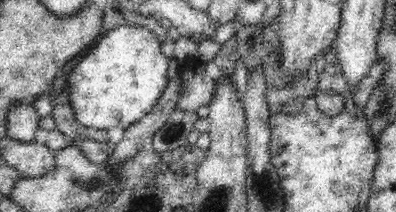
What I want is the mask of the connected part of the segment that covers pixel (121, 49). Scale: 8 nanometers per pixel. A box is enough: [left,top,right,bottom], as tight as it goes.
[67,27,169,130]

